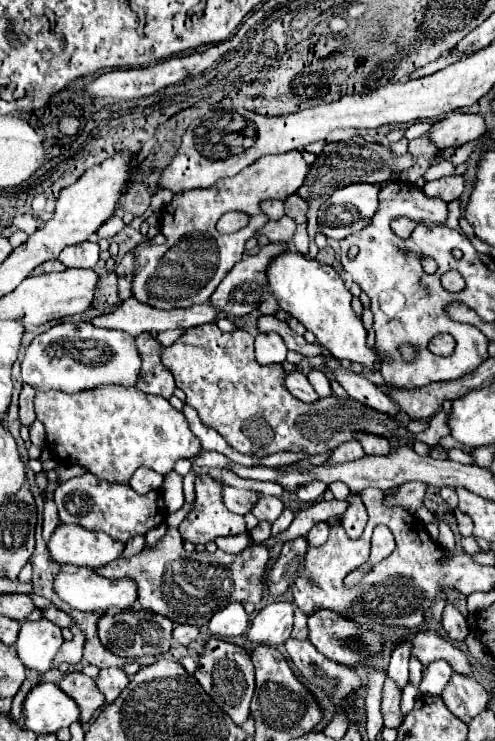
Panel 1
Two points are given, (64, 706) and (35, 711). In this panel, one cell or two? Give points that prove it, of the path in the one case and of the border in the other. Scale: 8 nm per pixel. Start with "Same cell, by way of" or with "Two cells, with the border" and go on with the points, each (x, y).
Same cell, by way of (49, 711)

